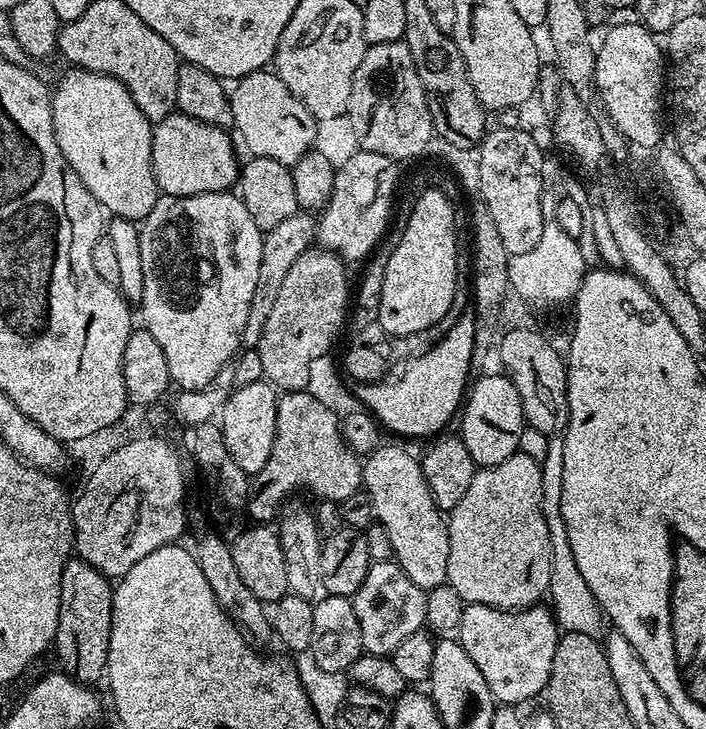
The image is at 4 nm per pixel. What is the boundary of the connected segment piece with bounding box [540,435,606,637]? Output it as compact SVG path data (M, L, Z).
M563 435L549 436L548 444L546 456L540 462L540 469L542 470L542 514L550 530L550 586L548 587L548 596L550 601L552 600L550 611L564 632L599 637L605 631L606 620L600 611L600 603L596 601L590 586L586 586L586 578L582 578L582 573L578 570L578 561L574 559L574 550L566 534L566 522L562 519Z

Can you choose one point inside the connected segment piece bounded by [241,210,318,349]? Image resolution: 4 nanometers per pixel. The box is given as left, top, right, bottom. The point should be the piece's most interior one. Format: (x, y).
(282, 245)

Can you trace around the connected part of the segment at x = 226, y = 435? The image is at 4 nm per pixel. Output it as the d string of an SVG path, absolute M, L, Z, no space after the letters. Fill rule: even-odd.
M260 379L249 385L233 387L219 409L218 423L226 450L230 450L230 458L234 458L234 462L238 462L246 473L260 472L270 458L270 450L274 450L277 399L277 389L267 380Z

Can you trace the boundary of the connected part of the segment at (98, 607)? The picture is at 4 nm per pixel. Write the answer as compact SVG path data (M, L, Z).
M69 558L66 562L60 583L60 613L54 652L56 648L56 656L61 664L59 667L64 675L72 677L80 684L95 685L95 680L99 676L101 679L108 667L113 591L113 581L94 570L90 562L79 558Z

